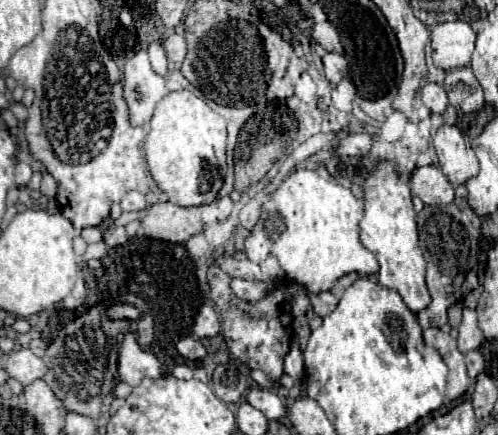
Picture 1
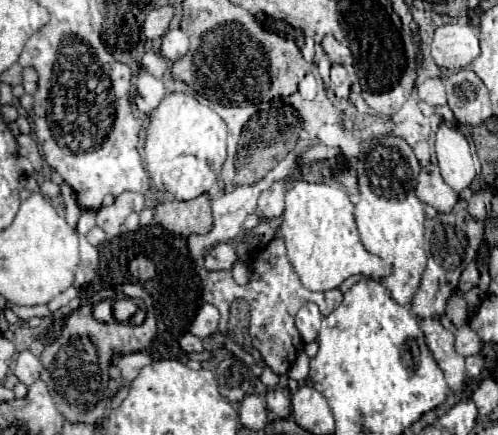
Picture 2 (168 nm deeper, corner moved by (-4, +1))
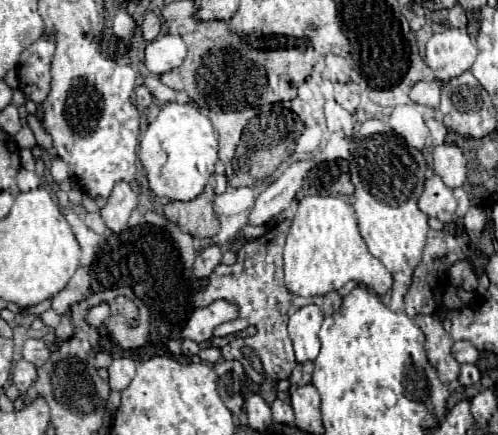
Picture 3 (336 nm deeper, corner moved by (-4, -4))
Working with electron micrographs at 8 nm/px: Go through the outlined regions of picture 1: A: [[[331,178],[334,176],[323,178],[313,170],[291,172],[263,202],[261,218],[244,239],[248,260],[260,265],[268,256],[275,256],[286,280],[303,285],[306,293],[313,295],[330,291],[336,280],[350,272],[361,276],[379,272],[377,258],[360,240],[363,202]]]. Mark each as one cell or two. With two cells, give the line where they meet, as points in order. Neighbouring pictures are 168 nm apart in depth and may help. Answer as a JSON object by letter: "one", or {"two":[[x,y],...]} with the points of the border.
{"A":"one"}

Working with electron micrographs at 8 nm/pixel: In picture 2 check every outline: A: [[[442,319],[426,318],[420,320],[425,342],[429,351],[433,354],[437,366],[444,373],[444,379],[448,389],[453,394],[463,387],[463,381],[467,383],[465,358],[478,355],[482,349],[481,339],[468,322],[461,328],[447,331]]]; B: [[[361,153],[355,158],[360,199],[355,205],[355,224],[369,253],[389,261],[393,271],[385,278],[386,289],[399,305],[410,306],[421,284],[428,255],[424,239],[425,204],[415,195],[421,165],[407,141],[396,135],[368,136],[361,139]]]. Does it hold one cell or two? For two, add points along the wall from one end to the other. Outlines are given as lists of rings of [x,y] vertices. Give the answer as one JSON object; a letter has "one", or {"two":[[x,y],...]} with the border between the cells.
{"A":{"two":[[454,331],[454,349],[464,358]]},"B":"one"}

